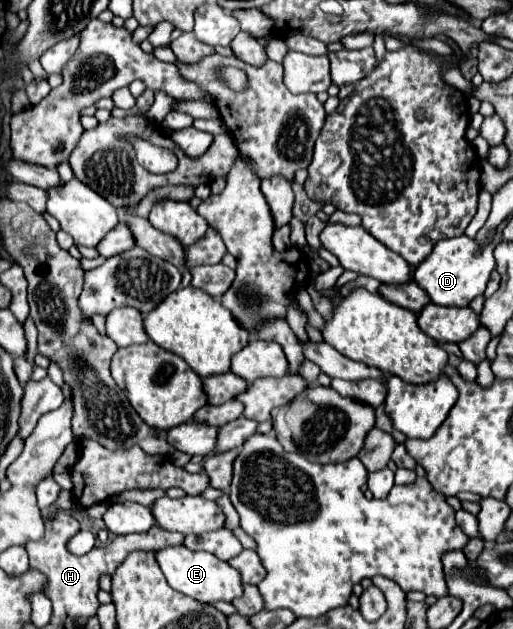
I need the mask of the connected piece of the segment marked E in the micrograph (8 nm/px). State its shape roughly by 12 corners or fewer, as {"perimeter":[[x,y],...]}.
{"perimeter":[[184,546],[158,550],[168,584],[198,602],[242,596],[236,568]]}

